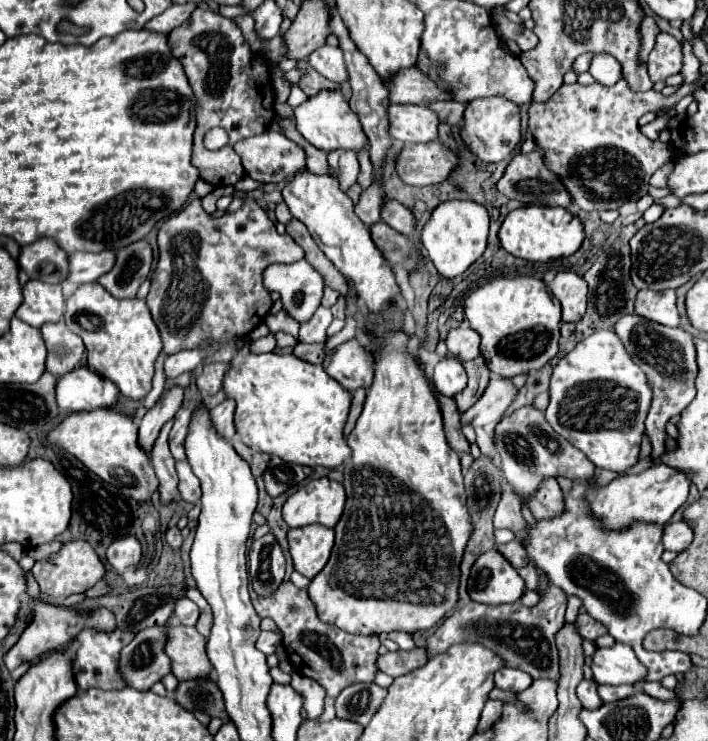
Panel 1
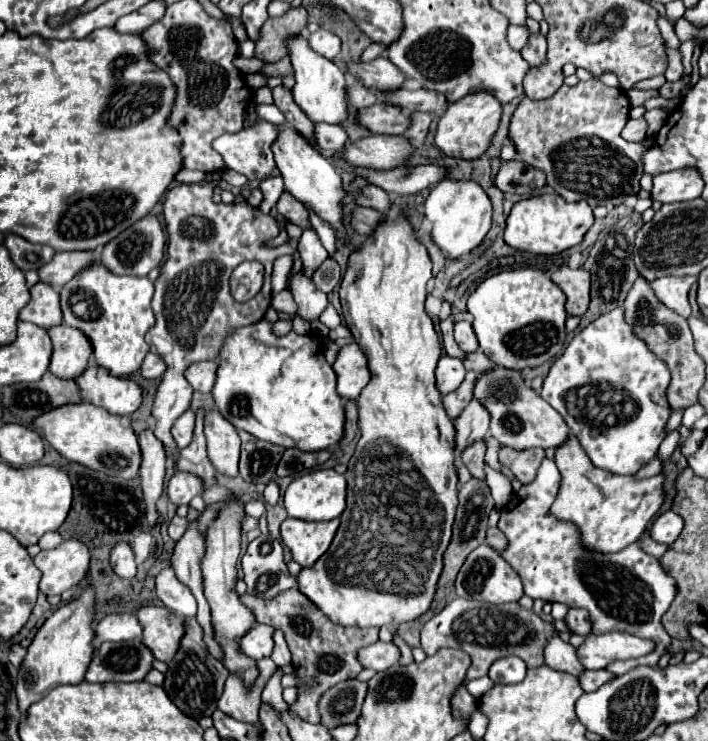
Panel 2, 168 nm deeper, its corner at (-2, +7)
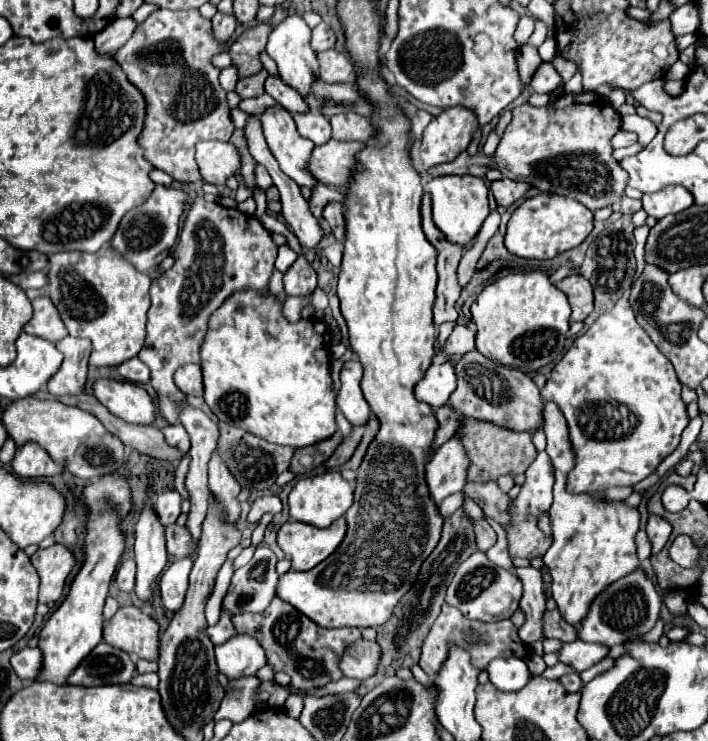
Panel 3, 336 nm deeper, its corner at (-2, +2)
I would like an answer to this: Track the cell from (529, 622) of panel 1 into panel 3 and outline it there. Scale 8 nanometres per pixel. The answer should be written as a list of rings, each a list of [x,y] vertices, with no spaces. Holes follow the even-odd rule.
[[[442,605],[442,611],[438,615],[438,619],[434,621],[424,645],[422,645],[422,657],[420,657],[420,667],[434,677],[434,673],[438,673],[442,661],[446,659],[446,645],[450,641],[458,641],[458,645],[470,649],[470,655],[474,657],[474,665],[478,665],[480,669],[486,669],[486,665],[496,659],[496,657],[528,657],[530,655],[530,647],[524,645],[518,637],[518,629],[512,625],[510,619],[506,621],[496,621],[496,623],[482,623],[482,621],[466,621],[466,617],[462,617],[462,613],[458,613],[458,609],[450,607],[450,605]]]

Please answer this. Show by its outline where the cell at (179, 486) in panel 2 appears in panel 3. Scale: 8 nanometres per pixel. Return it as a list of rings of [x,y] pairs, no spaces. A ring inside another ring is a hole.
[[[164,491],[164,493],[160,493],[154,499],[152,509],[154,509],[154,513],[158,515],[158,519],[160,519],[160,523],[164,527],[172,525],[178,519],[178,515],[180,515],[180,503],[182,503],[182,497],[180,497],[178,491]]]

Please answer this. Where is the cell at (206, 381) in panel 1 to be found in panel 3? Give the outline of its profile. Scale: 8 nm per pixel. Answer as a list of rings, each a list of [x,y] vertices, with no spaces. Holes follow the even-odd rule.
[[[184,365],[174,375],[176,387],[184,395],[202,395],[202,369],[200,365]]]

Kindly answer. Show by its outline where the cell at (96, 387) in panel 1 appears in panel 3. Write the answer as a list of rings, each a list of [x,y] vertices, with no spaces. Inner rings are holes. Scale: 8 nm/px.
[[[98,379],[94,383],[96,399],[106,405],[114,415],[130,423],[150,425],[156,419],[152,397],[138,385],[118,379]]]

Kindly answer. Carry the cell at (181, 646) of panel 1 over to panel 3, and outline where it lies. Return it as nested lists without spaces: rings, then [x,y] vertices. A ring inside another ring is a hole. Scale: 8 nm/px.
[[[132,605],[120,607],[116,615],[106,621],[102,639],[140,659],[156,661],[158,657],[158,623]]]

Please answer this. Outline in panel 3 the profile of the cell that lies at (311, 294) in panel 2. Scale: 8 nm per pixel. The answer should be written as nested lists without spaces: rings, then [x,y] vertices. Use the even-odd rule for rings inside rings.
[[[298,255],[292,267],[284,273],[284,291],[286,295],[312,295],[316,289],[316,271],[310,267],[310,263],[304,259],[304,255]]]

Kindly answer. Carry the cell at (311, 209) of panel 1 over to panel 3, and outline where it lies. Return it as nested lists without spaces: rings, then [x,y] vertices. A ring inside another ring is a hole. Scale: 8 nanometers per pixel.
[[[282,105],[268,107],[262,115],[262,129],[266,143],[276,157],[282,173],[286,173],[290,179],[294,179],[298,185],[314,187],[318,181],[310,177],[310,173],[304,171],[306,161],[314,149],[314,143],[310,139],[304,139],[294,125],[292,115]]]

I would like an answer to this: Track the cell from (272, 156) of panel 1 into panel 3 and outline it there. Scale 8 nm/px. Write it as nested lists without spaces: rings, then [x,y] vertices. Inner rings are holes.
[[[202,141],[196,145],[196,163],[204,181],[222,185],[240,167],[240,155],[230,143]]]

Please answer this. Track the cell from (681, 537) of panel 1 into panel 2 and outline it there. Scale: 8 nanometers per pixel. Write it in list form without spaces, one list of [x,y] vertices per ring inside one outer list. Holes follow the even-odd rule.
[[[668,510],[664,514],[660,514],[654,524],[650,526],[650,534],[656,542],[662,542],[662,544],[672,544],[680,534],[682,534],[682,528],[684,528],[684,520],[682,516],[678,516],[676,512]]]

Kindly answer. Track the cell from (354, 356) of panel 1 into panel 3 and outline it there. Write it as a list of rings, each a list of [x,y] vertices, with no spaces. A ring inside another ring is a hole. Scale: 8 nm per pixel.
[[[352,359],[344,363],[340,381],[342,387],[336,397],[336,405],[344,413],[344,417],[350,421],[350,425],[366,425],[370,417],[370,405],[366,403],[362,389],[360,389],[360,379],[362,379],[362,363],[358,359]]]

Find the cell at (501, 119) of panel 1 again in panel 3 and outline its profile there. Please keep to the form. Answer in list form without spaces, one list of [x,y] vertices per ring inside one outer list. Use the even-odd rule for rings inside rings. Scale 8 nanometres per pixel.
[[[450,107],[430,121],[420,145],[422,167],[430,169],[440,163],[454,161],[458,153],[466,151],[472,133],[478,129],[474,113],[462,107]]]

